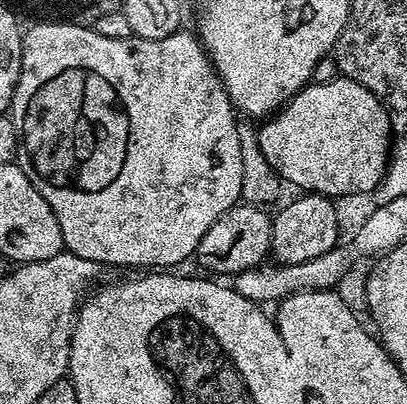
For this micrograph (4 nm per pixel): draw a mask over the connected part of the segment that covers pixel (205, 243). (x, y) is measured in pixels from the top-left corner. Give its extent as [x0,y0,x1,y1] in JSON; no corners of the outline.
[194,203,272,275]

